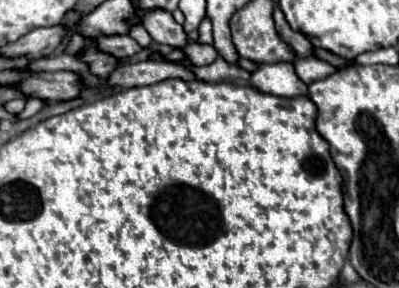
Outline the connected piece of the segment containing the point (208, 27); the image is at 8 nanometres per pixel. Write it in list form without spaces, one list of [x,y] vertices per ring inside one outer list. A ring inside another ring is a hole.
[[[205,17],[198,28],[199,37],[198,42],[203,44],[213,44],[212,25],[211,21]]]

